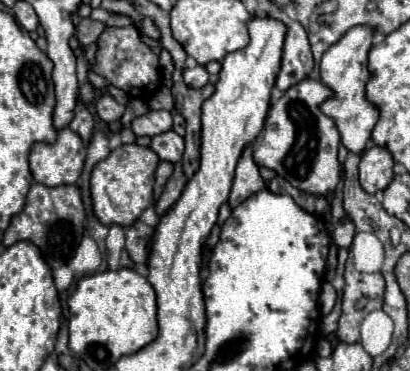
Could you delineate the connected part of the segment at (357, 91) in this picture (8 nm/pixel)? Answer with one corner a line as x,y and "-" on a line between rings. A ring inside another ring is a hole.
355,26
345,36
333,44
325,56
321,58
321,82
331,88
333,96
329,96
319,108
325,116
329,116
341,136
341,144
353,152
361,154
367,146
367,140
371,138
371,130
375,128
379,120
379,112
373,104
367,102
365,98
365,84
369,80
369,70
367,70
367,54
373,44
373,30
365,26

